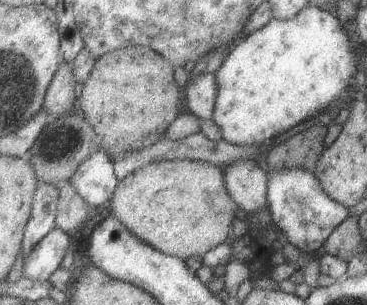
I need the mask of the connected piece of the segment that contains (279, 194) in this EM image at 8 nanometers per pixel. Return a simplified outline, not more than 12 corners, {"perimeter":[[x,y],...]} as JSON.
{"perimeter":[[315,172],[269,178],[273,221],[310,255],[351,215]]}

